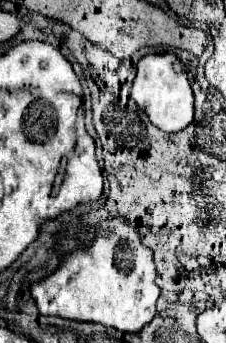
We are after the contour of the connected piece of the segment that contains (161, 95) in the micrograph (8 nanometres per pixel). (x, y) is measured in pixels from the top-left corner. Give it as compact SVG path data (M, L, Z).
M174 53L142 57L138 61L138 73L130 93L138 107L146 111L150 121L166 133L182 131L194 119L194 93L188 81L188 71Z

